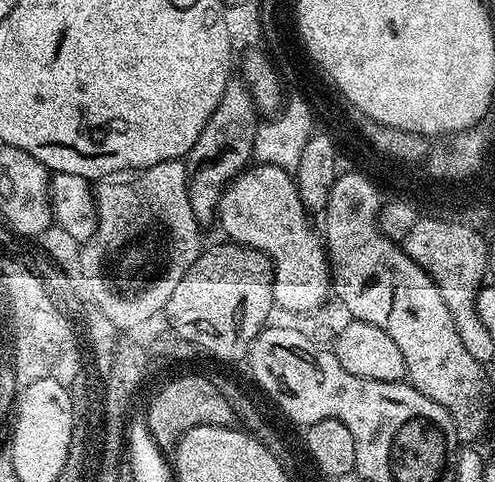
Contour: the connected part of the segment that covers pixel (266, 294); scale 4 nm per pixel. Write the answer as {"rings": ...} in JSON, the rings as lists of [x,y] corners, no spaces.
{"rings":[[[223,241],[217,247],[201,250],[198,261],[190,265],[186,277],[178,281],[174,293],[170,293],[170,301],[163,309],[167,325],[177,325],[178,331],[183,331],[188,338],[196,339],[196,342],[204,343],[211,348],[216,361],[222,359],[240,359],[247,356],[252,348],[252,342],[258,337],[258,333],[267,326],[271,311],[275,308],[273,297],[273,281],[275,271],[272,259],[253,247],[247,247],[241,243]]]}

